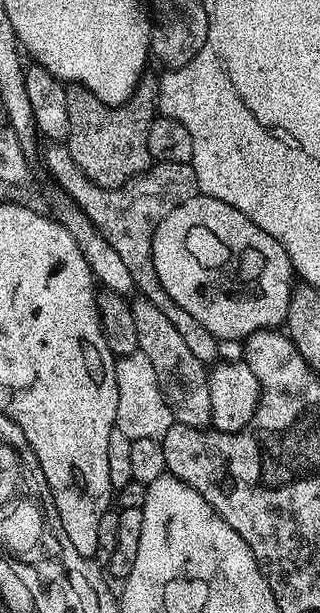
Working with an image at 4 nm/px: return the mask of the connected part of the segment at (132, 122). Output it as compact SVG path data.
M146 74L127 102L105 104L81 84L66 87L67 119L71 121L67 147L75 165L87 174L91 182L100 187L118 188L132 176L146 172L154 163L151 150L147 150L147 133L151 131L151 122L159 115L157 99L160 89L160 79Z

